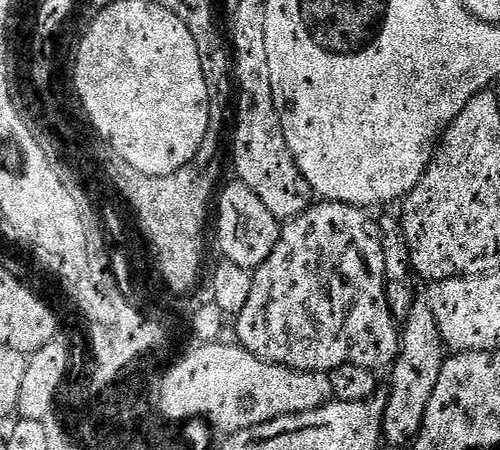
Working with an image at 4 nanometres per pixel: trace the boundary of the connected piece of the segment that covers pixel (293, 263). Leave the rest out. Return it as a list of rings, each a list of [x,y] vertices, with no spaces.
[[[327,199],[321,200],[319,203],[313,203],[308,206],[308,210],[302,215],[298,215],[292,221],[283,222],[282,228],[280,230],[280,238],[278,243],[274,245],[273,250],[270,251],[270,259],[266,259],[266,263],[262,263],[259,267],[252,273],[252,283],[253,287],[250,290],[250,297],[248,298],[246,305],[242,307],[240,313],[235,318],[236,321],[236,337],[235,340],[239,344],[243,345],[244,348],[249,349],[251,353],[256,354],[257,357],[271,358],[273,362],[283,363],[285,366],[291,367],[297,371],[331,371],[333,369],[340,369],[343,365],[350,365],[353,363],[359,363],[364,367],[372,367],[368,365],[384,365],[387,363],[392,363],[396,360],[397,354],[400,352],[401,348],[401,330],[398,328],[398,323],[396,327],[396,321],[392,318],[392,311],[394,312],[393,306],[390,304],[390,298],[386,288],[386,282],[384,280],[384,272],[386,271],[386,263],[384,262],[384,248],[382,247],[382,239],[380,238],[380,226],[378,224],[377,218],[371,217],[369,210],[367,208],[358,205],[347,205],[344,201],[330,201]]]

